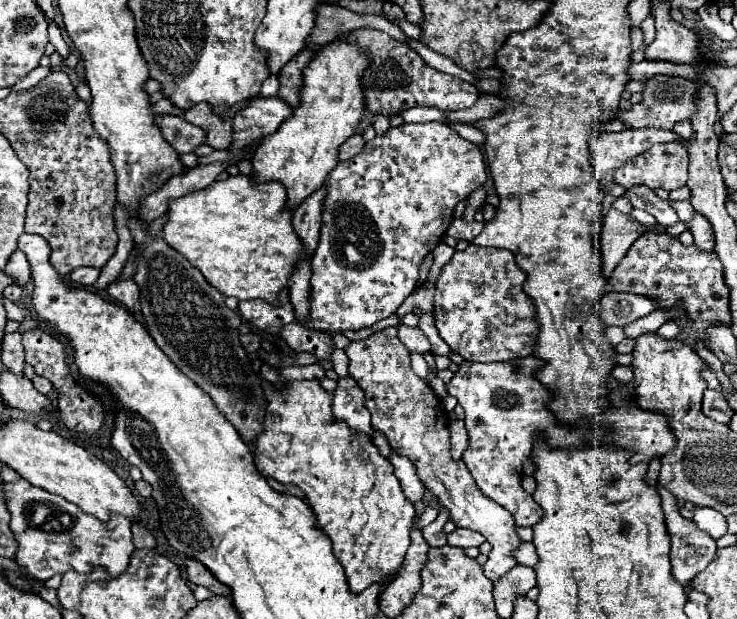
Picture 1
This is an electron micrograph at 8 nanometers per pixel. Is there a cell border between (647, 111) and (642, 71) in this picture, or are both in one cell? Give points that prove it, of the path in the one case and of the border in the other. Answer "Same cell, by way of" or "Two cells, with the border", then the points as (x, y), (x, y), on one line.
Two cells, with the border (646, 82), (650, 78), (656, 77), (657, 75), (681, 76), (684, 78), (695, 79)

